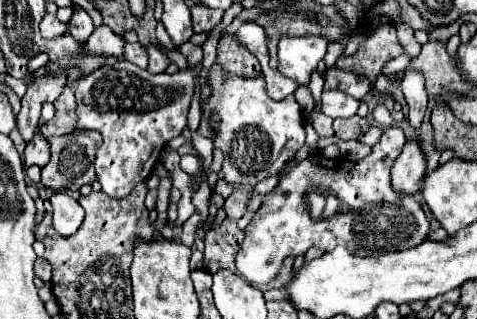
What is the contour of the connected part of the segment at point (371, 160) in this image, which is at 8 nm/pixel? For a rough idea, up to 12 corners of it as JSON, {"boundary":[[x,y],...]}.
{"boundary":[[404,132],[364,160],[284,168],[236,256],[250,284],[284,258],[346,246],[374,256],[428,236],[390,186]]}

